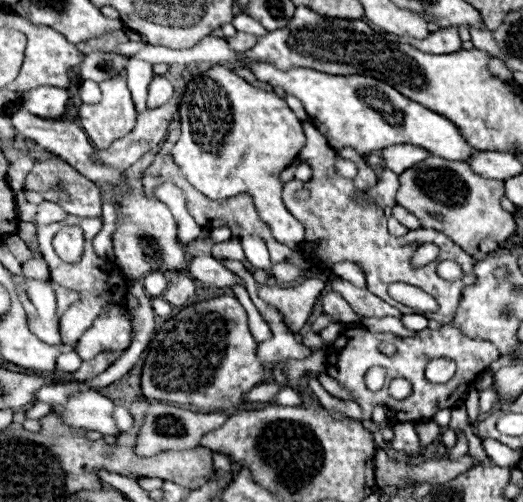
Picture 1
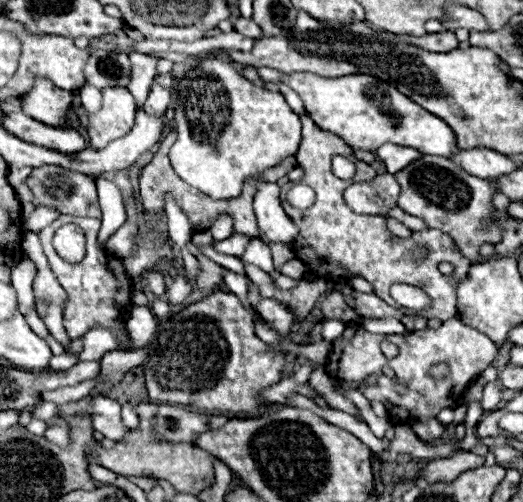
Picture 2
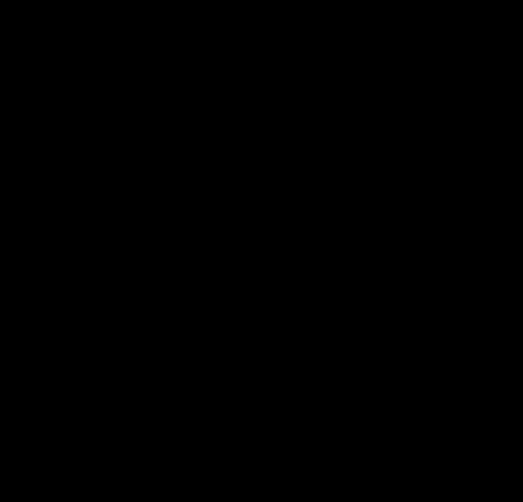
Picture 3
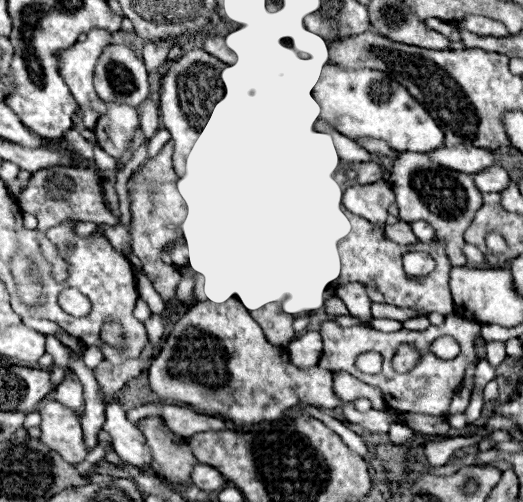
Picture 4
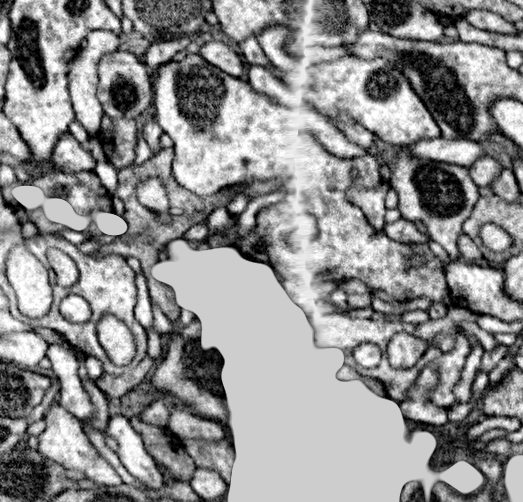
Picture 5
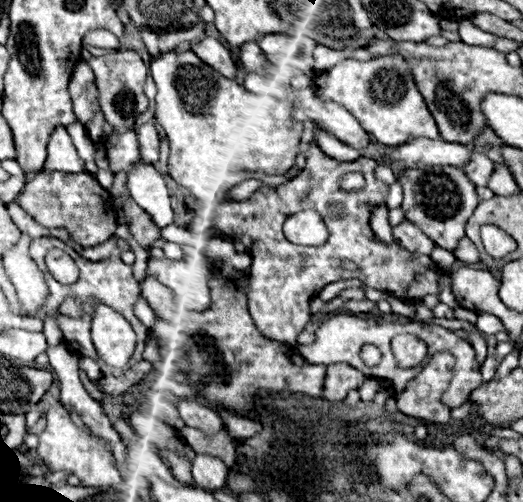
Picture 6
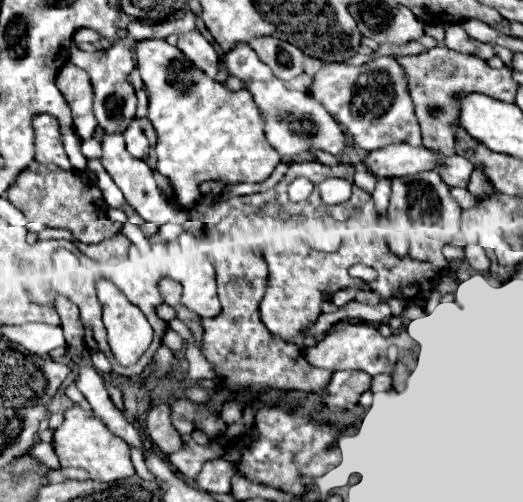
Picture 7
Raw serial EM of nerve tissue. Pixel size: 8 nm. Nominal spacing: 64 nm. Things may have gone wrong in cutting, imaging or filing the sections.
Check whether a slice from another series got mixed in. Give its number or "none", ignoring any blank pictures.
none

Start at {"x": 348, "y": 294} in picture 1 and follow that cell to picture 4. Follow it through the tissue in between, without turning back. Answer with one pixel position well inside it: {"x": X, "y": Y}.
{"x": 379, "y": 311}

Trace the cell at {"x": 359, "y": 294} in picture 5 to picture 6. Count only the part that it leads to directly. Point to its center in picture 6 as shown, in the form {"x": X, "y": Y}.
{"x": 358, "y": 307}

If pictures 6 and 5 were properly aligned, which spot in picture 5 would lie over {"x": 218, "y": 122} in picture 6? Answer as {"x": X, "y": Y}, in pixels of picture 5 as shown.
{"x": 221, "y": 124}

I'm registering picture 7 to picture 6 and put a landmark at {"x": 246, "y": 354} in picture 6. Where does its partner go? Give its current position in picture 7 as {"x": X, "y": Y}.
{"x": 257, "y": 359}

